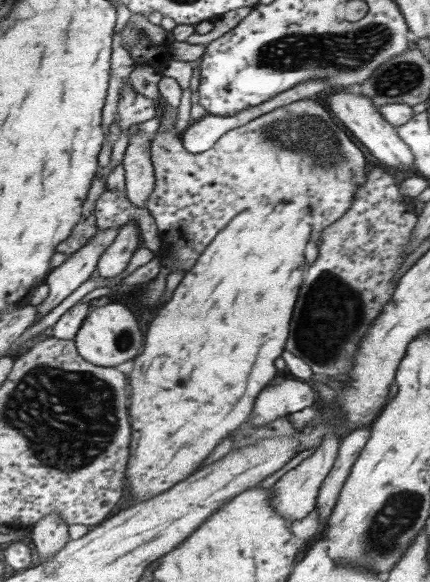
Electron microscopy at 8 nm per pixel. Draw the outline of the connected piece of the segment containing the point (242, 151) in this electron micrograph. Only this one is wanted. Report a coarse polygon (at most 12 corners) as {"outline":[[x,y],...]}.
{"outline":[[310,98],[187,154],[154,135],[146,207],[190,272],[234,216],[310,208],[312,244],[368,160]]}

